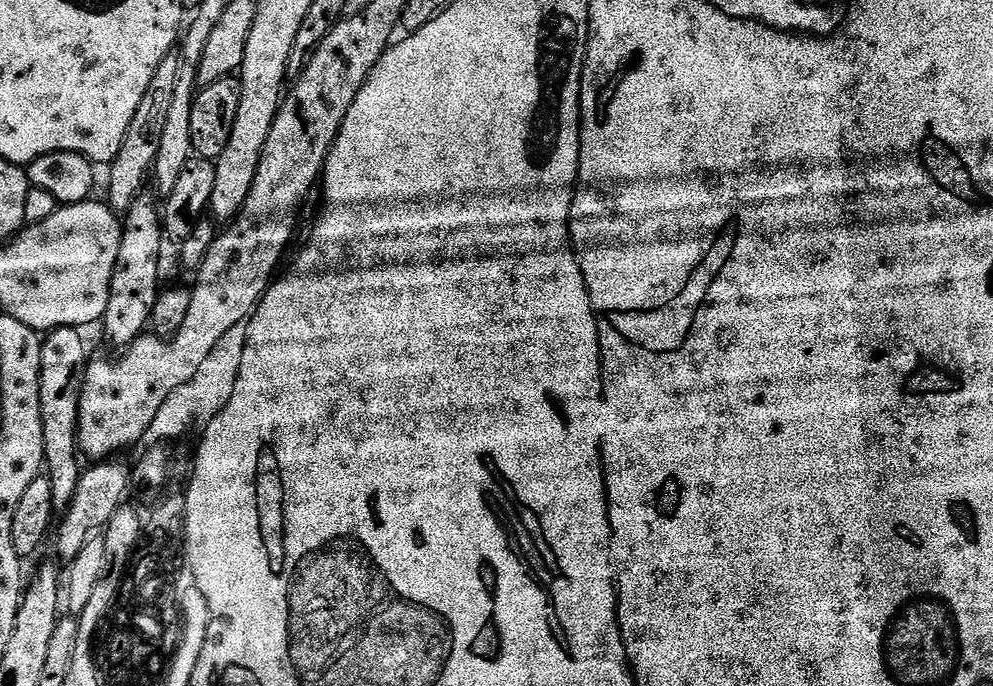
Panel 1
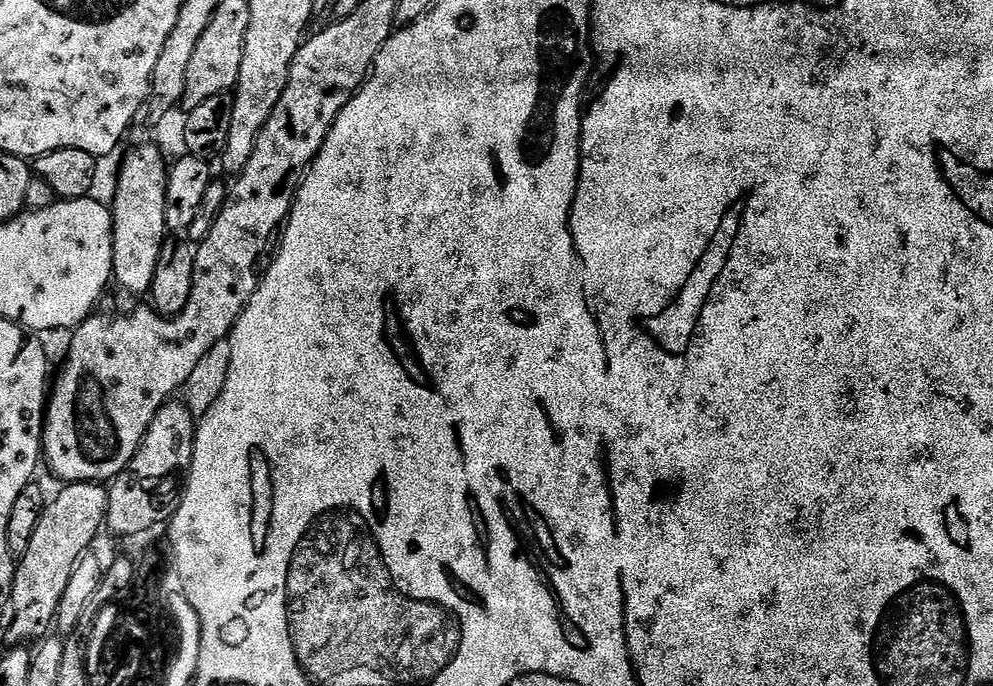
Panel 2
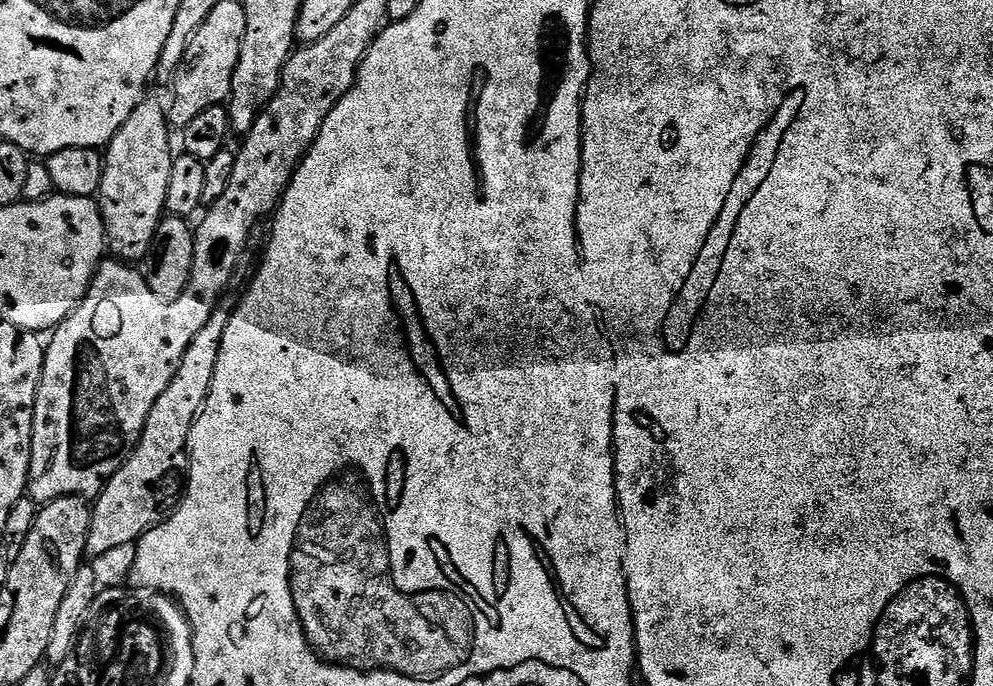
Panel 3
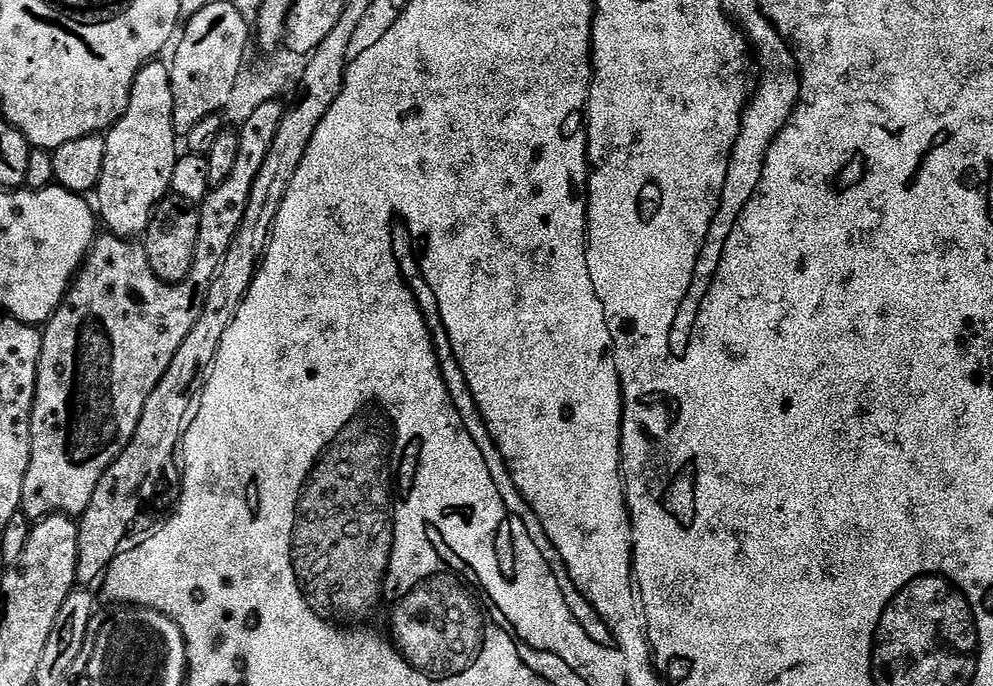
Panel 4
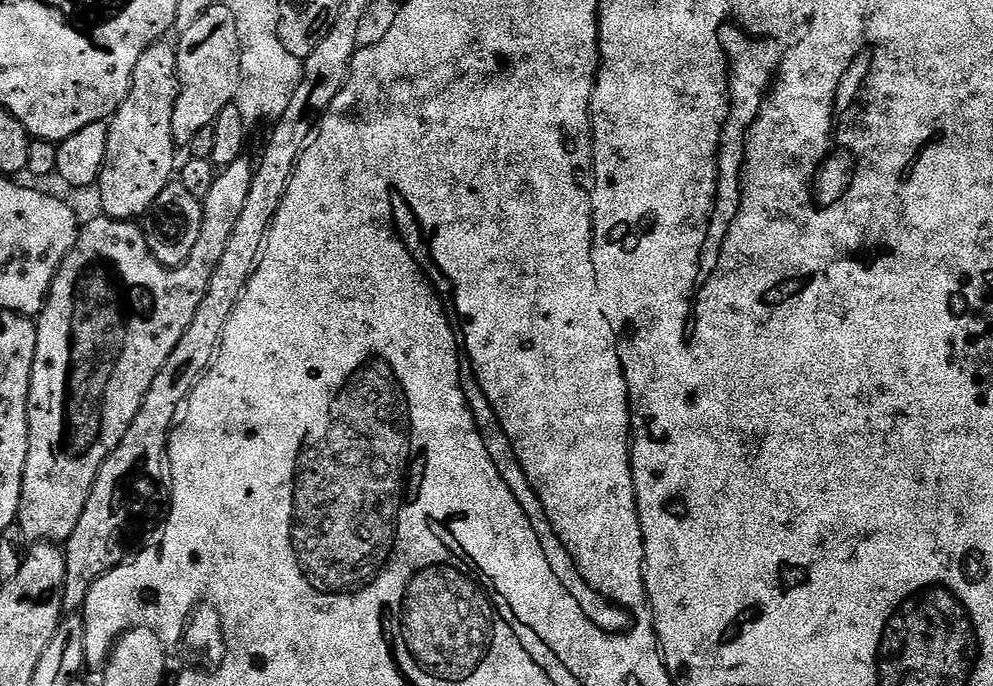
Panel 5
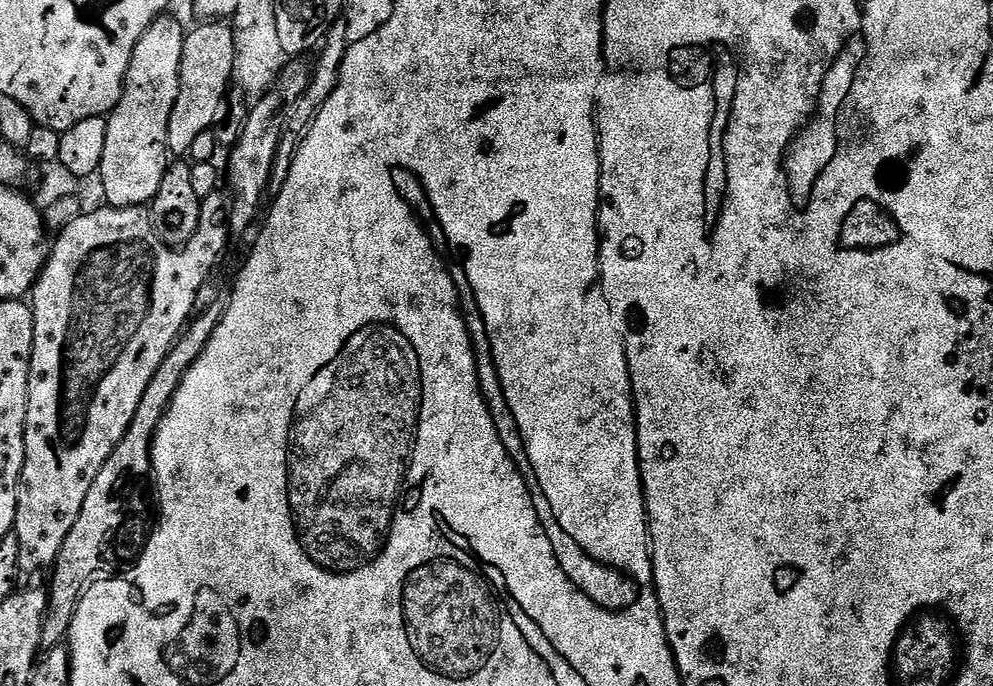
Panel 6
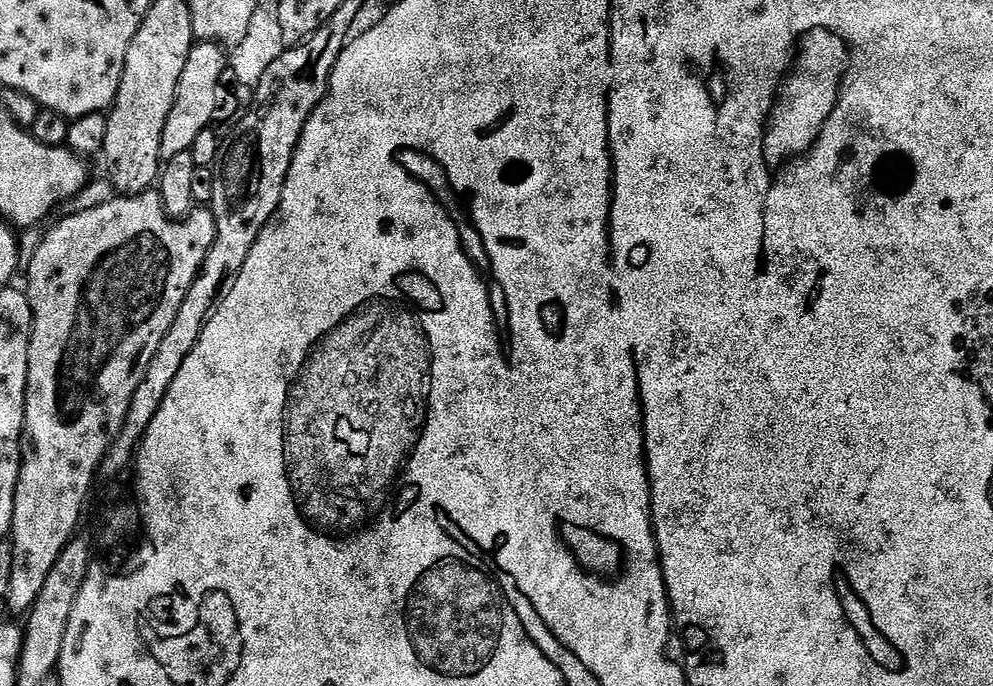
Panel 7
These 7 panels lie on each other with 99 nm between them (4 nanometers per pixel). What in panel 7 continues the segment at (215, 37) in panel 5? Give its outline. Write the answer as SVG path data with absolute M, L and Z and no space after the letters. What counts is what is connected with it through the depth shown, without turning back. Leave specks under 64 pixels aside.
M193 43L190 54L186 58L186 70L182 70L182 78L178 82L170 118L166 118L166 130L162 130L161 161L176 158L183 152L191 152L194 138L198 138L198 134L202 134L202 130L206 130L212 124L214 102L220 89L220 77L226 71L226 52L225 56L224 52L225 49L218 44Z

